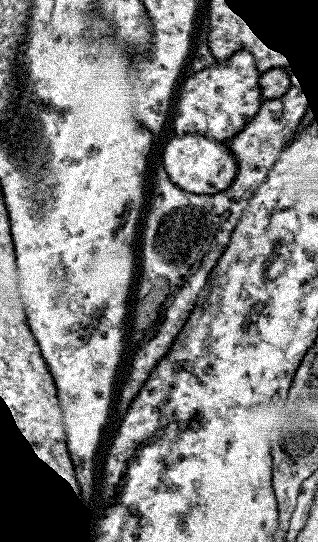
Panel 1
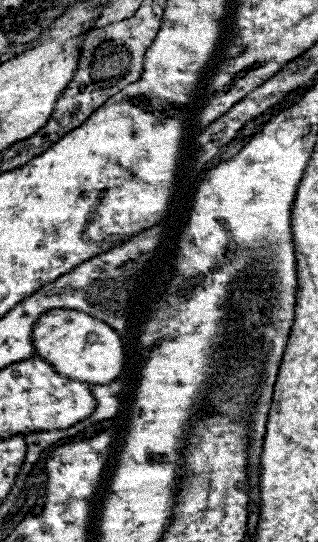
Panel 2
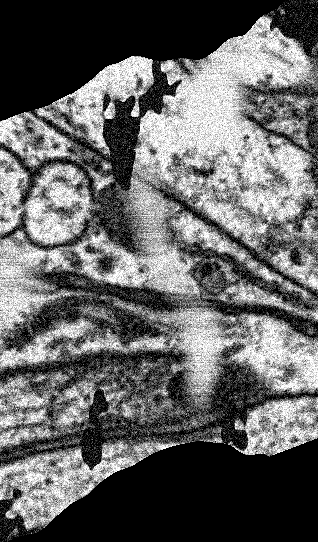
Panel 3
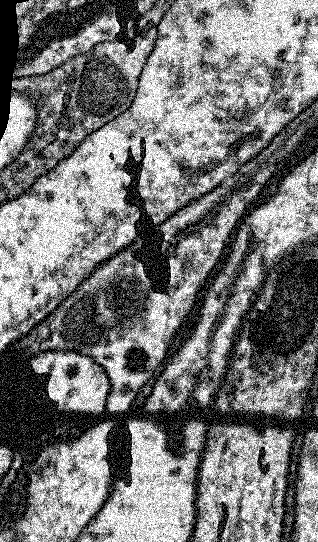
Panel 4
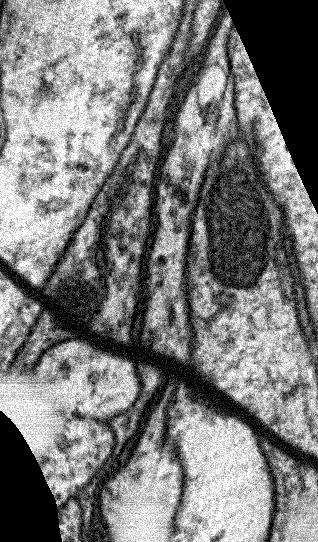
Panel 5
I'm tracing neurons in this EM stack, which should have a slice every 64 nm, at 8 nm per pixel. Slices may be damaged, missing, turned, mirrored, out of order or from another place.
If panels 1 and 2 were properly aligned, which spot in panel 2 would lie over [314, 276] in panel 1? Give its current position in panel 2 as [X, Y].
[22, 197]

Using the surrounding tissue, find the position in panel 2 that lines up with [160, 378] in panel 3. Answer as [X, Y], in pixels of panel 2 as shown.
[241, 304]

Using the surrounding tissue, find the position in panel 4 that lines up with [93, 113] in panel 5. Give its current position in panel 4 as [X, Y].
[216, 128]

